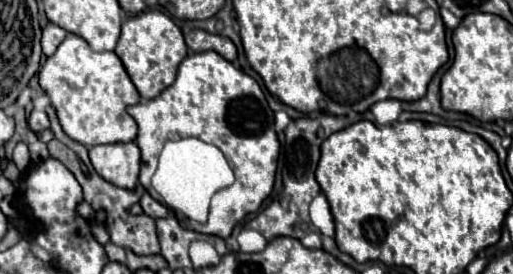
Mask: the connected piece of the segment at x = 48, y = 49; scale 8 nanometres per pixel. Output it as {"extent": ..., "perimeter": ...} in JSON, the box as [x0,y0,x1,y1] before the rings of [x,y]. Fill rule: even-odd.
{"extent":[41,24,67,56],"perimeter":[[[47,24],[45,28],[43,28],[43,38],[41,38],[41,46],[43,46],[43,54],[45,56],[51,56],[55,50],[57,50],[57,46],[61,44],[61,40],[67,36],[67,32],[63,30],[63,28],[59,28],[59,26],[55,26],[55,24]]]}

